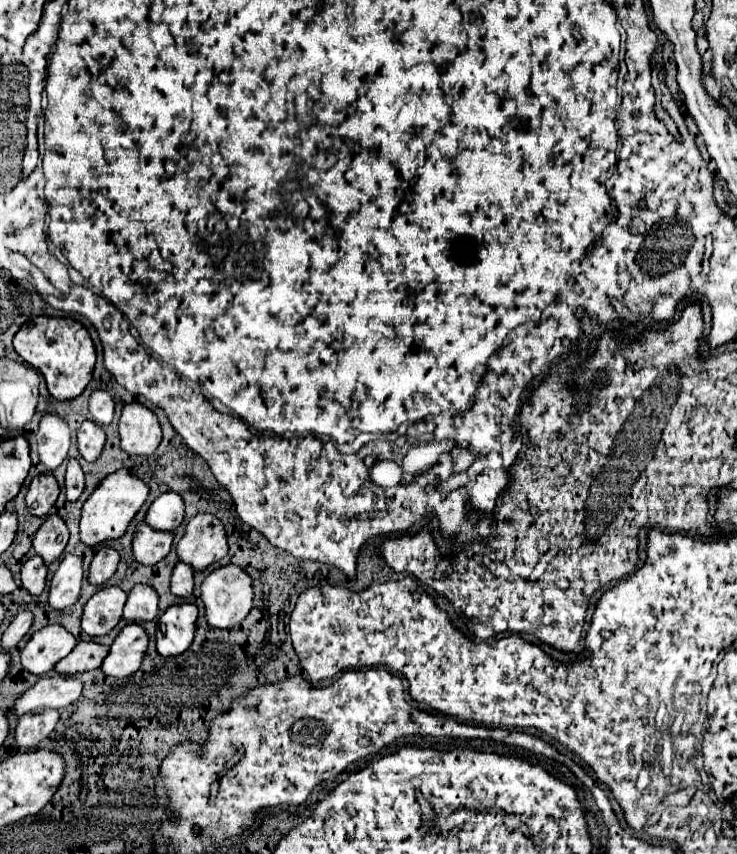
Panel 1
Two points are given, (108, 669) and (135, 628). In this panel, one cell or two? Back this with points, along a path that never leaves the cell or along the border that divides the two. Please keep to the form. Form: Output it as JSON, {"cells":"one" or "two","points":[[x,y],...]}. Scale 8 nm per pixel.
{"cells":"one","points":[[121,649]]}

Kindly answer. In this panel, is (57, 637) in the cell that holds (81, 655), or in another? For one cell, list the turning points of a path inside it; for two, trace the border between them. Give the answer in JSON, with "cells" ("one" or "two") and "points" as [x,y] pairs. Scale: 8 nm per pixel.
{"cells":"two","points":[[53,673],[55,665],[58,664],[59,661],[62,661],[65,657],[67,657],[67,655],[69,655],[71,651],[73,651],[78,641]]}

